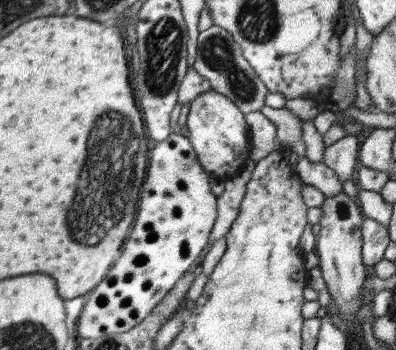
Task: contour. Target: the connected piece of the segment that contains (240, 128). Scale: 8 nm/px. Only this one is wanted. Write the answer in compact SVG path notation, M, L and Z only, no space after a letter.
M209 89L190 101L186 125L198 160L212 177L221 180L234 177L250 158L249 128L244 113L226 95Z

